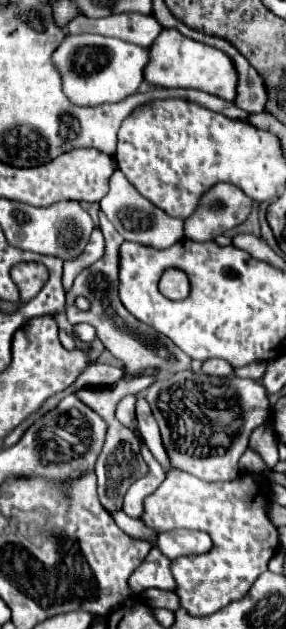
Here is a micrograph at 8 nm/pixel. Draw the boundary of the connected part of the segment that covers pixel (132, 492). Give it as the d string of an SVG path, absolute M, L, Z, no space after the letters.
M143 443L140 447L140 453L142 453L146 465L148 465L148 475L132 483L123 500L123 511L134 518L140 518L140 515L142 515L142 501L144 501L144 497L154 493L158 489L158 485L166 477L162 465L152 457L152 453L148 451L147 446Z

